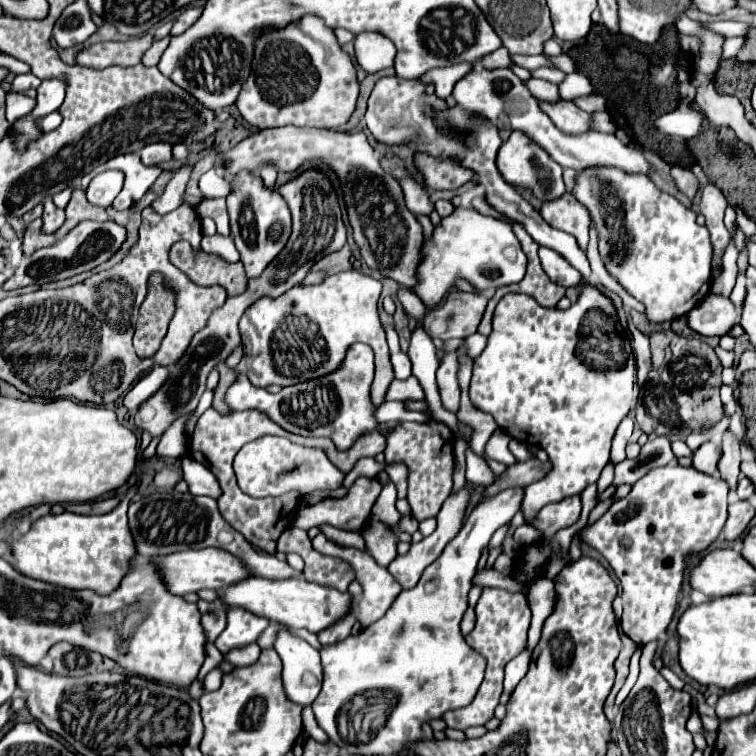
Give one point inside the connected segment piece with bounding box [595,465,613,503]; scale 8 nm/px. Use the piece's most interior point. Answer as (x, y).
(606, 479)

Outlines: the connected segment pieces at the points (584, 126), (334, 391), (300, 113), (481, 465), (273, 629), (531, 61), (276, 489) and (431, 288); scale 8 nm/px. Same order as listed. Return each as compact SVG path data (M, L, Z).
M559 99L555 103L539 101L539 107L565 133L585 133L585 131L589 131L591 115L581 111L573 101L567 101L567 99Z
M357 343L351 345L343 365L337 371L321 379L285 387L277 395L271 395L263 389L255 389L245 375L239 375L235 383L227 389L225 403L235 411L259 409L291 433L301 433L307 437L329 437L339 451L345 451L351 447L351 441L355 441L361 433L377 427L377 421L373 417L375 407L369 397L373 371L373 349L369 345Z
M303 17L285 29L265 31L255 41L253 71L241 89L237 107L245 117L245 121L259 129L285 127L285 125L331 129L345 125L349 121L357 103L357 95L359 95L359 83L351 57L339 47L333 31L319 17Z
M467 443L467 451L465 451L465 461L467 461L467 471L465 471L465 477L481 487L485 487L487 483L493 483L497 479L497 475L491 473L491 469L487 467L487 463L477 455L473 453L471 445Z
M271 623L271 625L267 627L267 631L263 631L263 635L259 637L257 645L259 645L261 649L269 649L269 647L271 647L271 643L275 641L273 637L275 637L275 633L277 633L279 629L287 629L287 627L283 627L283 625L277 625L277 623Z
M511 55L511 59L517 63L517 65L521 65L521 67L525 67L525 69L535 69L535 67L541 67L541 65L549 65L551 67L551 63L543 57L543 55Z
M273 435L259 437L241 447L241 451L235 457L235 475L241 491L257 499L277 497L287 491L301 491L301 495L305 495L315 489L339 489L345 477L327 459L325 451L301 447L285 437L273 437Z
M459 207L453 215L441 219L441 225L435 227L433 237L425 241L423 261L417 271L419 285L415 287L415 293L425 305L435 307L443 301L459 277L467 279L479 291L495 291L501 285L521 281L525 267L527 257L509 223L481 215L475 209Z

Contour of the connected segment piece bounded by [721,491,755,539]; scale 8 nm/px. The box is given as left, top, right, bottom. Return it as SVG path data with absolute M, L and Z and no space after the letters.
M730 491L728 495L728 518L727 523L725 523L725 529L721 533L721 537L729 537L729 539L739 539L749 521L753 519L755 515L755 509L749 501L739 500L735 491Z

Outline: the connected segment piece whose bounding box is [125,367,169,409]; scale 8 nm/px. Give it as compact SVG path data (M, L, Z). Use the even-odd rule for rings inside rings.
M155 367L151 373L143 375L137 385L125 395L125 407L127 409L137 409L147 397L151 397L165 381L167 381L169 369L167 367Z

